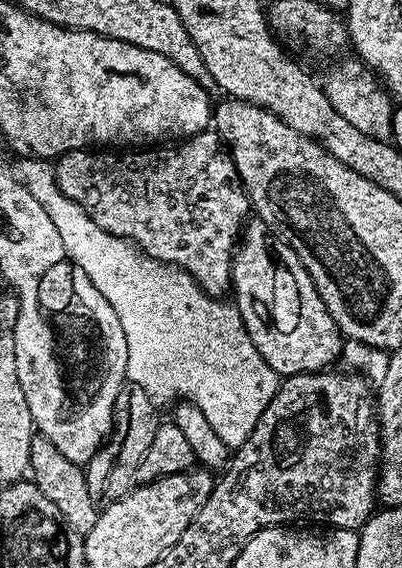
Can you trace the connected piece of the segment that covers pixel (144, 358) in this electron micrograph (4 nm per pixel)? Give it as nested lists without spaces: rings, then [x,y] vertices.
[[[50,183],[48,195],[40,197],[44,199],[42,209],[52,207],[50,221],[54,221],[58,233],[64,237],[64,247],[70,252],[72,263],[78,265],[78,269],[82,269],[82,273],[86,273],[93,283],[94,289],[104,295],[122,325],[122,333],[127,339],[127,382],[146,389],[146,393],[157,401],[179,397],[198,405],[198,409],[202,409],[202,414],[210,421],[214,433],[218,433],[218,437],[222,437],[230,449],[239,447],[246,441],[254,425],[258,425],[266,405],[270,405],[282,382],[281,376],[272,370],[271,365],[256,354],[255,345],[242,330],[240,316],[234,313],[231,306],[223,307],[219,298],[200,290],[183,271],[153,262],[133,244],[122,241],[117,235],[105,235],[104,230],[96,227],[86,212],[62,193],[61,188],[52,191],[54,185]]]

